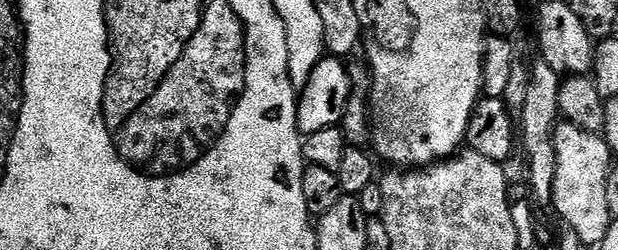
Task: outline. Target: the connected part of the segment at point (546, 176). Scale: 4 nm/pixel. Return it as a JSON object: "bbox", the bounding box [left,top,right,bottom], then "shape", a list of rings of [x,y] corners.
{"bbox":[517,57,561,204],"shape":[[[539,57],[530,64],[529,93],[526,94],[525,109],[517,122],[517,143],[523,147],[527,158],[527,183],[531,186],[530,198],[536,204],[550,204],[553,181],[557,177],[557,153],[555,152],[555,124],[560,122],[559,84],[561,77],[543,58]]]}

